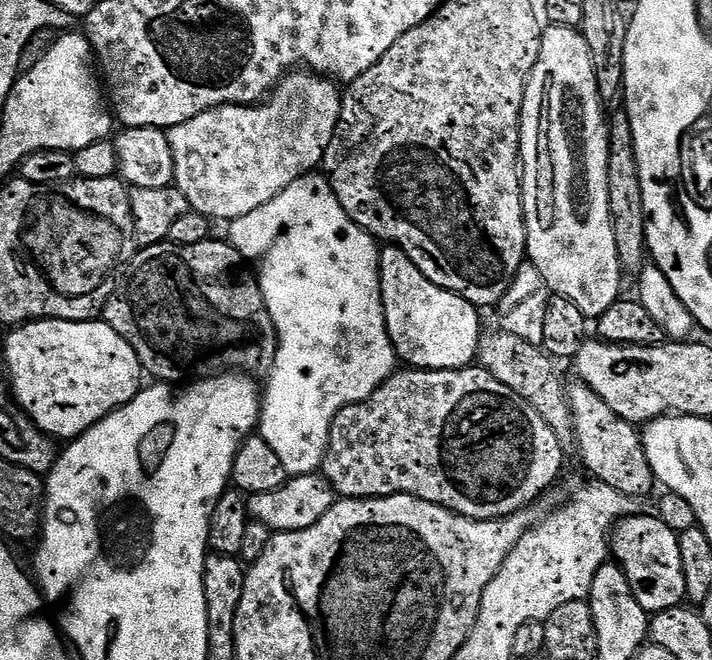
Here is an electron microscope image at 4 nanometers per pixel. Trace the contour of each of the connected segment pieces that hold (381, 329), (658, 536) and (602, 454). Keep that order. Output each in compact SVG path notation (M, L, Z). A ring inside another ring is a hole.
M301 178L290 182L290 186L286 186L286 190L282 190L282 194L270 198L270 202L266 202L266 206L258 206L258 210L254 210L250 214L246 214L242 218L229 223L227 225L228 234L226 234L227 239L244 256L246 261L251 262L253 265L256 263L260 267L258 277L261 293L264 295L265 304L268 307L270 316L273 318L274 326L277 328L279 348L272 371L267 374L264 382L258 434L273 447L274 454L281 459L282 466L285 466L291 477L313 475L323 467L325 452L329 444L330 430L337 414L347 405L368 400L370 394L374 394L376 388L382 387L384 381L388 380L398 368L398 357L386 326L384 303L380 293L381 249L378 247L378 241L367 230L359 228L350 218L350 214L346 214L346 210L342 210L342 206L338 202L338 198L332 189L332 183L329 180L326 178L312 179Z
M636 516L621 519L618 530L620 528L620 540L624 545L614 552L615 559L632 581L633 594L649 614L677 607L678 602L686 598L687 590L679 535L666 527L655 527L640 528Z
M574 382L569 385L566 396L572 406L575 418L576 438L582 444L588 444L588 453L584 456L587 468L608 487L624 496L646 496L656 487L653 467L646 458L644 441L639 429L628 420L614 414L612 410L587 384Z

